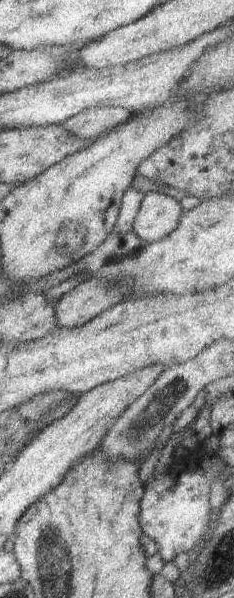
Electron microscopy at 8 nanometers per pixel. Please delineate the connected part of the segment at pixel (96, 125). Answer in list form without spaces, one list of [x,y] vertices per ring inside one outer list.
[[[118,107],[88,108],[63,122],[63,126],[66,132],[74,134],[76,138],[90,140],[128,120],[133,114]]]

